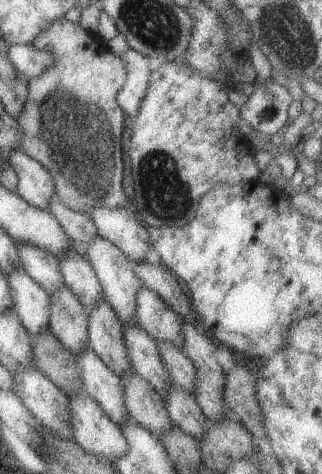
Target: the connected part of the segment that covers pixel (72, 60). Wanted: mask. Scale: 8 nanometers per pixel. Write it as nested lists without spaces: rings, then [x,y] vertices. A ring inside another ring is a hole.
[[[65,17],[52,21],[48,29],[44,29],[38,37],[32,39],[32,47],[40,51],[48,51],[54,57],[54,63],[44,69],[38,77],[28,79],[28,99],[24,101],[22,113],[18,113],[16,121],[22,129],[20,149],[31,159],[42,163],[56,185],[56,198],[69,209],[86,214],[90,207],[102,205],[130,208],[130,200],[126,198],[122,177],[124,163],[122,157],[122,132],[124,127],[124,111],[116,101],[118,89],[126,83],[126,63],[122,57],[109,51],[107,41],[98,33],[88,33],[84,25],[71,23]]]

